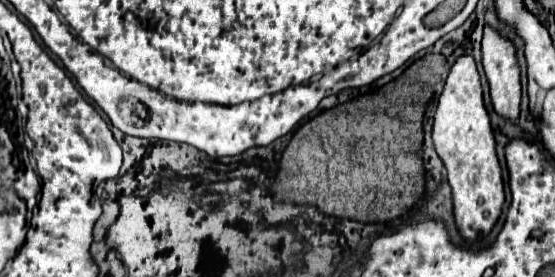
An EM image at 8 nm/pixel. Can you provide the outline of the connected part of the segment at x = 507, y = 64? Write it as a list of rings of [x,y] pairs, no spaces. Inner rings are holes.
[[[490,26],[484,28],[482,64],[490,82],[494,112],[508,122],[516,122],[520,112],[520,68],[516,50],[512,42],[502,38]]]

